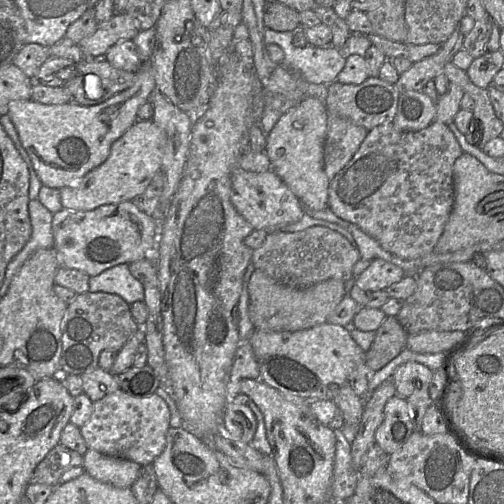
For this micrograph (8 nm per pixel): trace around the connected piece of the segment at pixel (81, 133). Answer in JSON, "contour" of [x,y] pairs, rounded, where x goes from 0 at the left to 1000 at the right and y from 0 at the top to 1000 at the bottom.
{"contour":[[[292,123],[270,143],[262,171],[196,206],[135,202],[95,208],[63,196],[28,198],[18,204],[16,228],[81,365],[119,377],[143,367],[214,313],[222,286],[274,240],[276,214],[296,200],[308,177],[304,139]]]}

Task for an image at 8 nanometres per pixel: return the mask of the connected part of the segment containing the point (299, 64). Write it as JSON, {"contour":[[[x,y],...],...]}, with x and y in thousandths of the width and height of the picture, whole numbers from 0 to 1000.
{"contour":[[[526,58],[530,91],[550,87],[563,101],[563,119],[556,127],[619,167],[667,163],[687,125],[675,101],[661,91],[593,95],[581,89],[579,71],[577,63]]]}

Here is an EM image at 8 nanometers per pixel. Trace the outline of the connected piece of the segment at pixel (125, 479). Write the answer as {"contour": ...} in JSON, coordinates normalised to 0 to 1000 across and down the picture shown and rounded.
{"contour":[[[175,891],[165,911],[165,929],[173,940],[234,968],[258,968],[282,929],[264,915],[214,905],[185,891]]]}

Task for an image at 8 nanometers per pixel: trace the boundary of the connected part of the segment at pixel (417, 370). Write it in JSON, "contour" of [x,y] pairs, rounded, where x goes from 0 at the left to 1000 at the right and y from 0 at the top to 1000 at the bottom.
{"contour":[[[806,718],[794,724],[780,742],[780,758],[790,786],[808,792],[823,772],[839,762],[853,764],[859,736],[829,718]]]}

